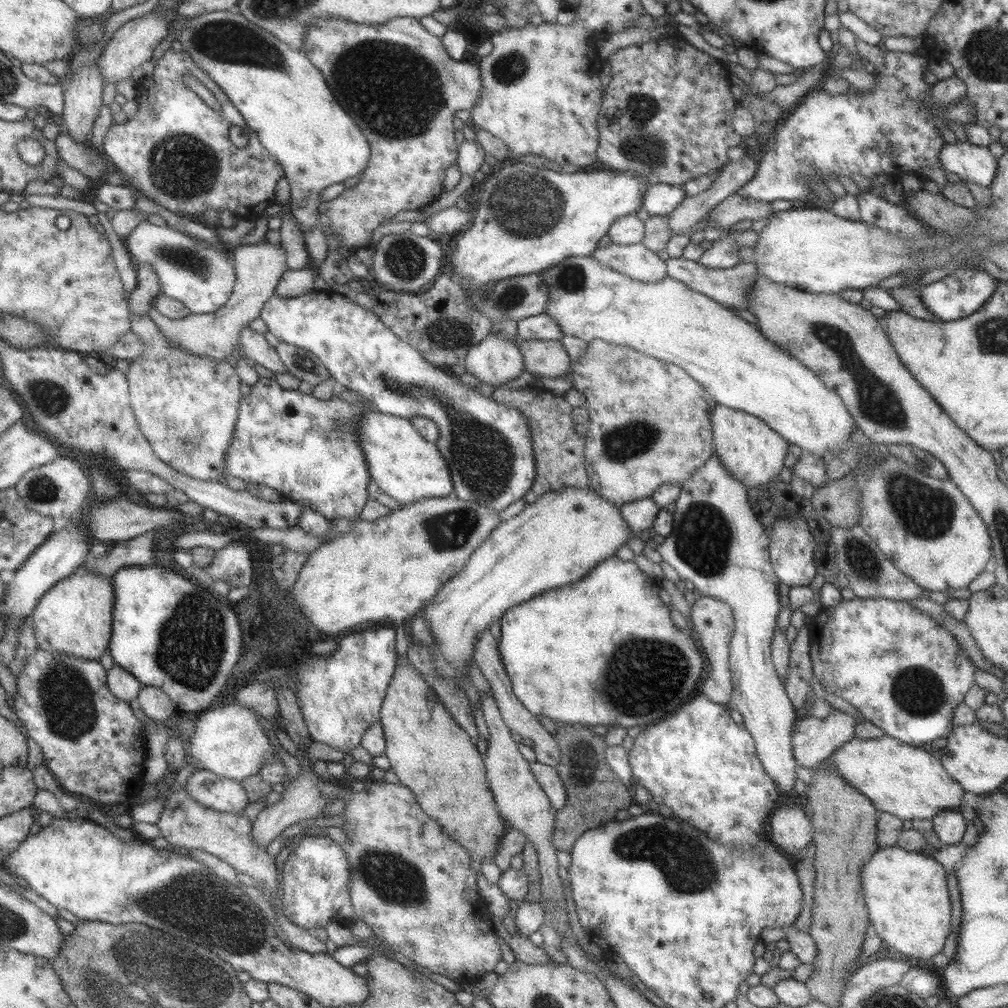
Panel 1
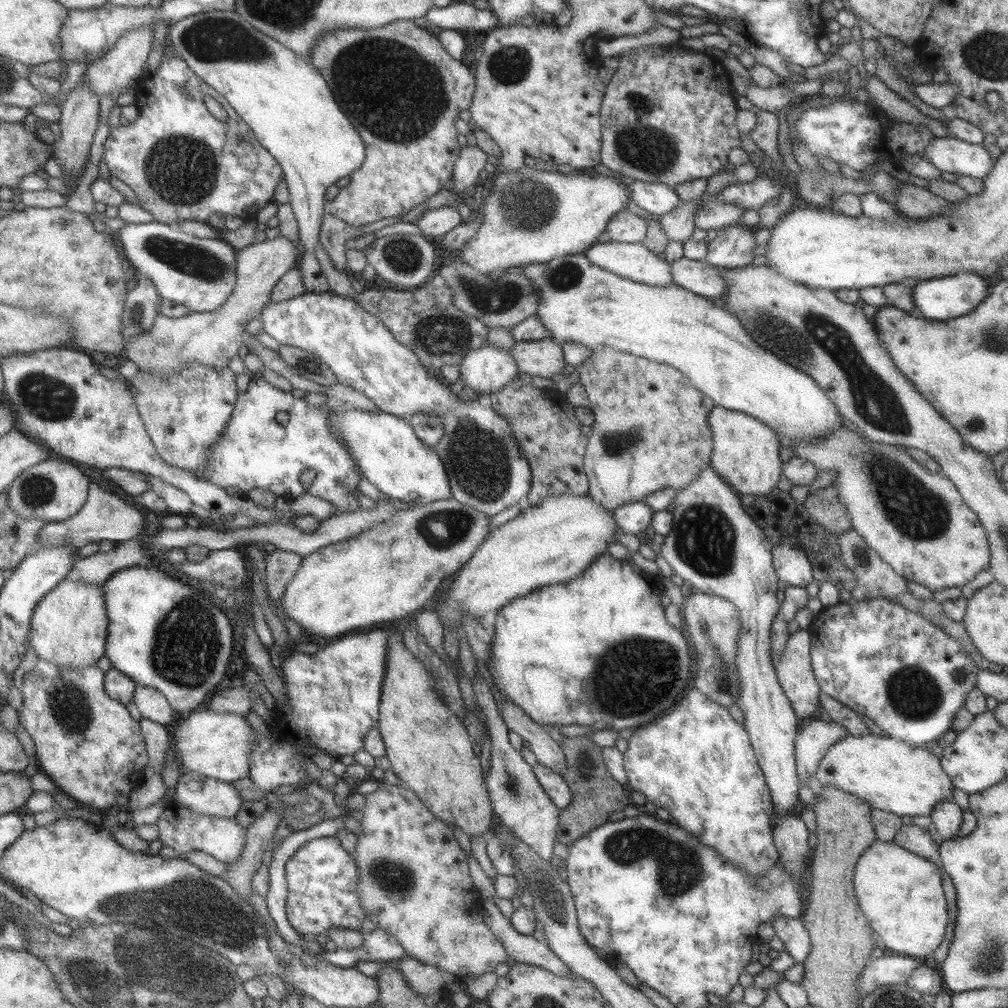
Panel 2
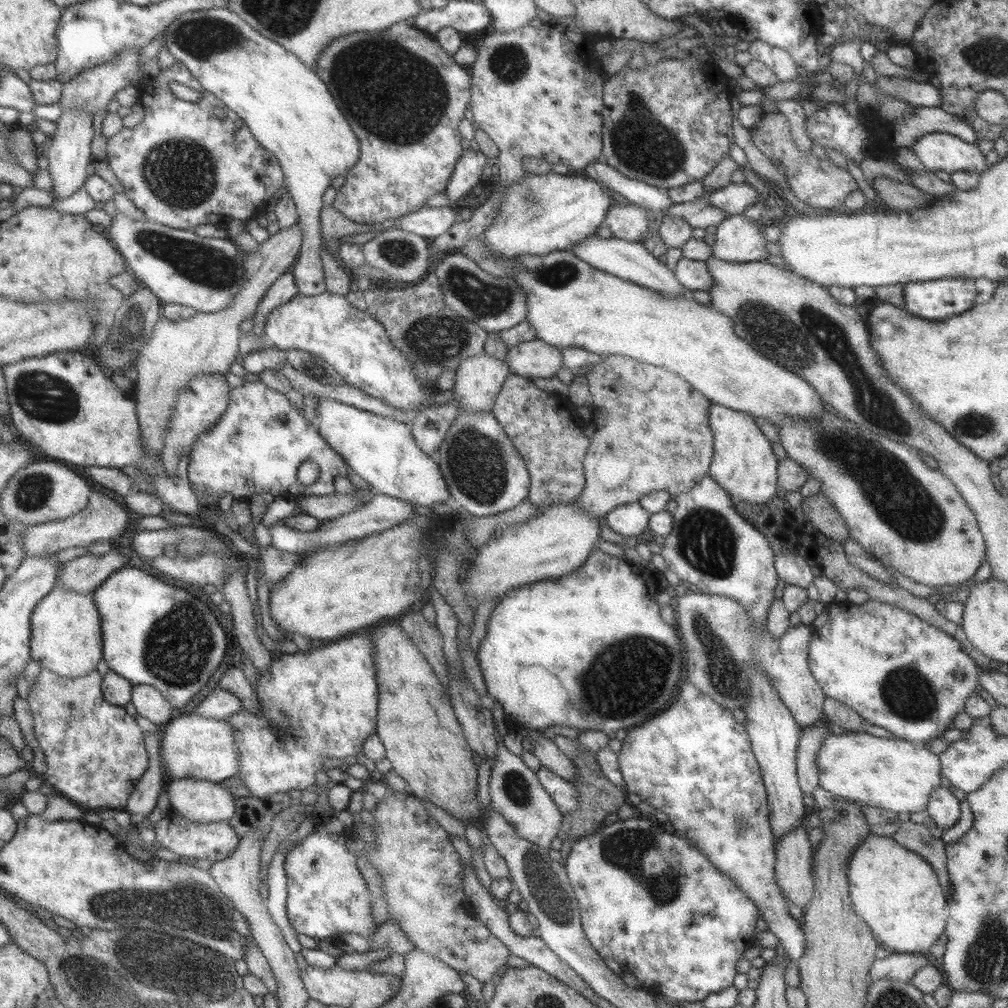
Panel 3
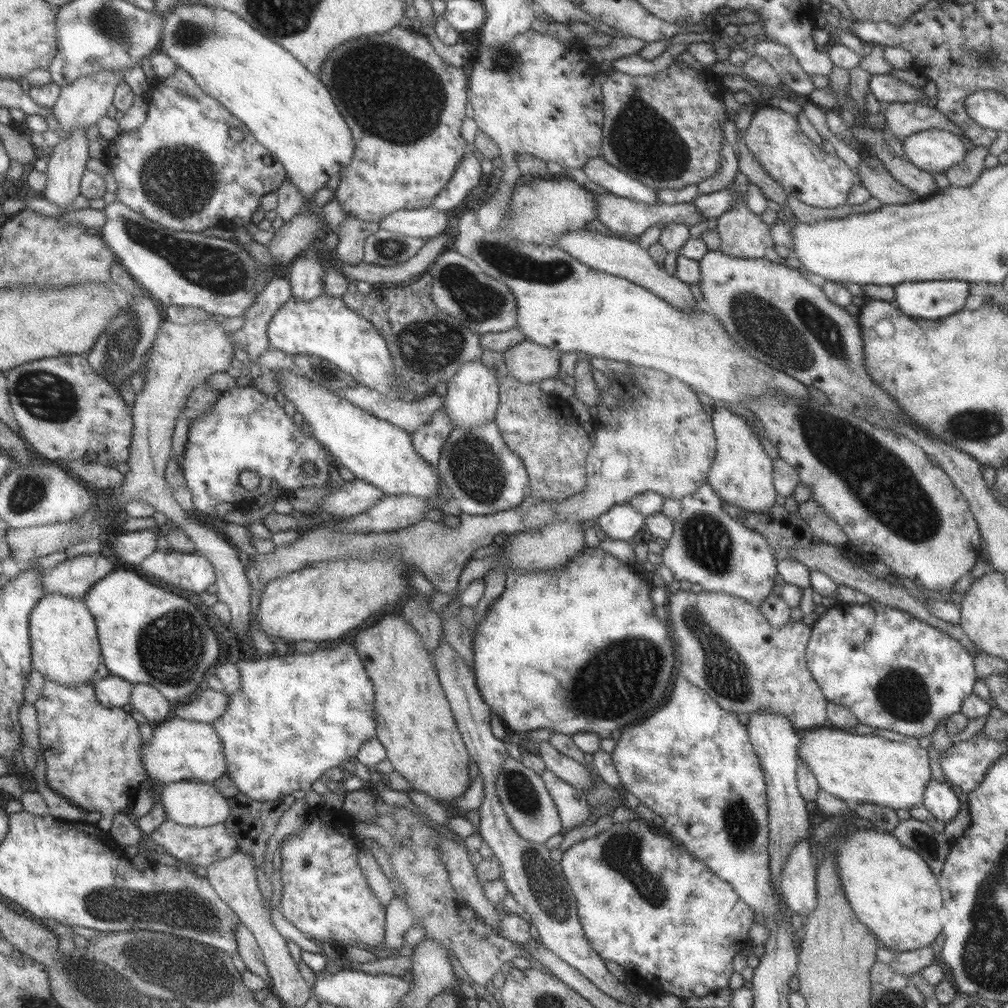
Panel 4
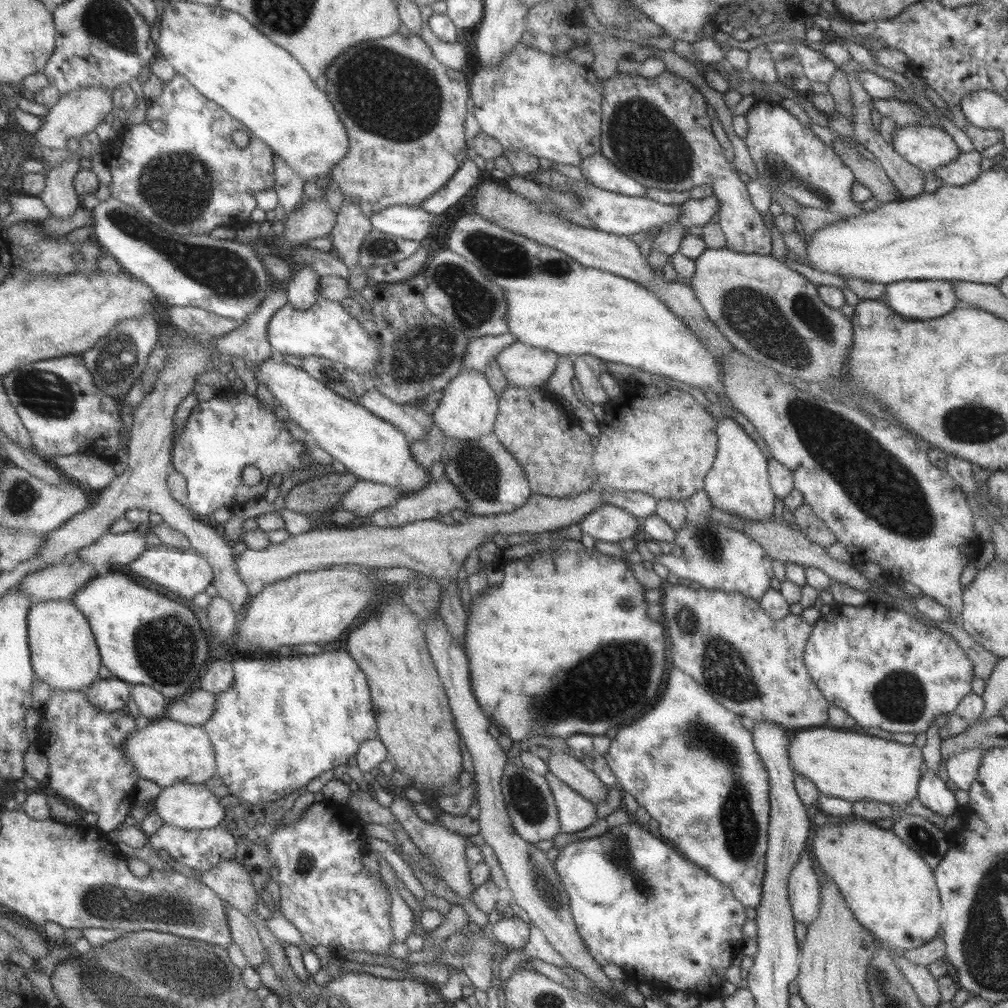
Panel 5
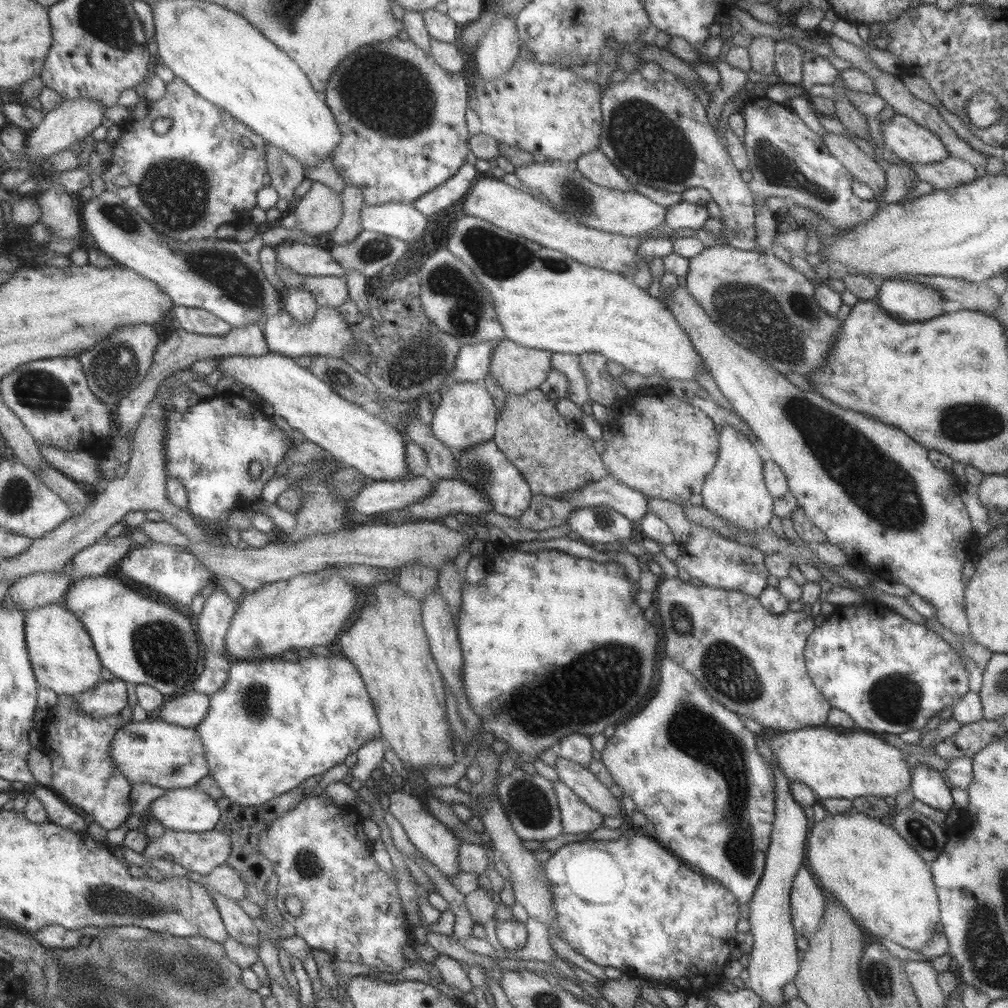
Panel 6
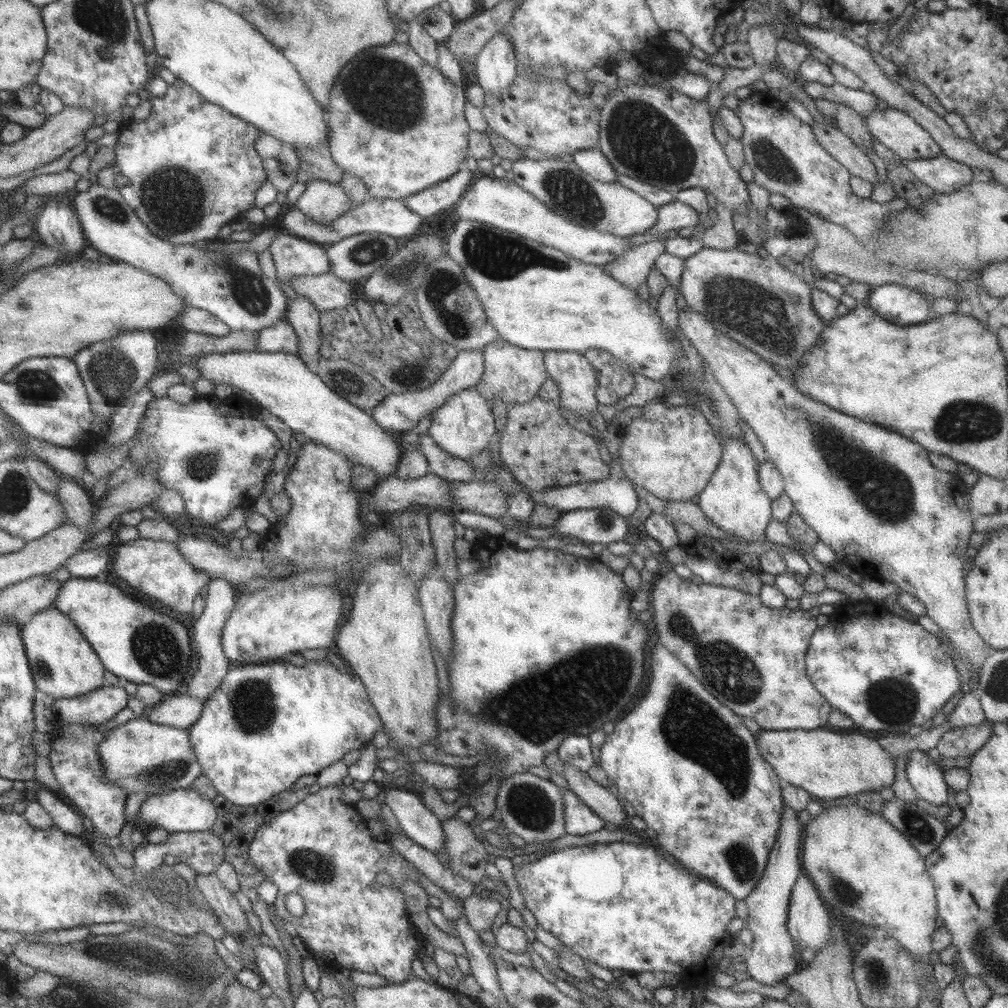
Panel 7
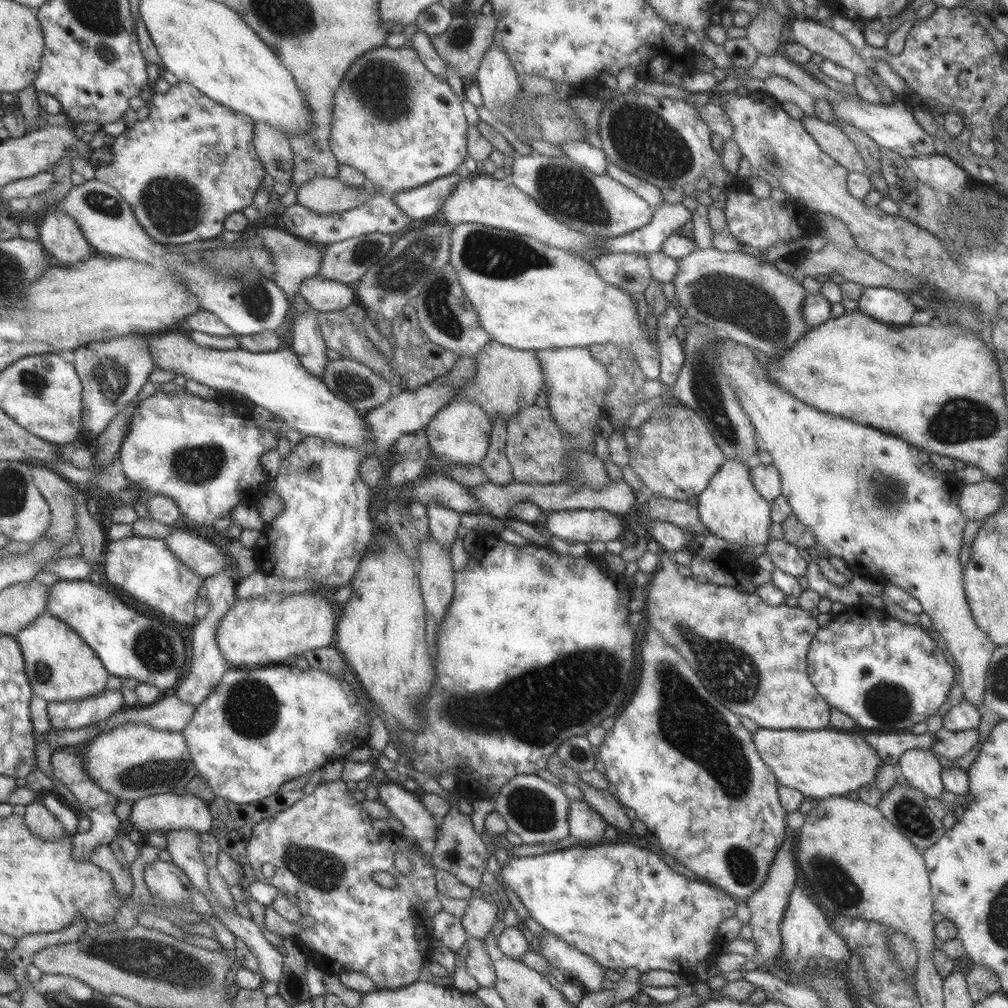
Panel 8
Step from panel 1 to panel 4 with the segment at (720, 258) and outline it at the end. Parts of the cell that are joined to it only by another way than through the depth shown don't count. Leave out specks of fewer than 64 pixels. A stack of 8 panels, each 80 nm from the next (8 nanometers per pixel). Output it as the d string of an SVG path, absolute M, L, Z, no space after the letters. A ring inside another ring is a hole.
M741 195L726 211L717 217L721 245L717 252L739 258L763 258L774 264L783 264L783 258L773 250L769 227L753 214Z

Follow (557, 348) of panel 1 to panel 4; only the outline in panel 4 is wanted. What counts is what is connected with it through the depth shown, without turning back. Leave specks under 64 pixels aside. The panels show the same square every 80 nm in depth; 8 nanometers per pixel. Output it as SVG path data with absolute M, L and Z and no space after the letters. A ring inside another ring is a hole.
M523 339L502 353L509 377L523 384L558 376L560 353Z

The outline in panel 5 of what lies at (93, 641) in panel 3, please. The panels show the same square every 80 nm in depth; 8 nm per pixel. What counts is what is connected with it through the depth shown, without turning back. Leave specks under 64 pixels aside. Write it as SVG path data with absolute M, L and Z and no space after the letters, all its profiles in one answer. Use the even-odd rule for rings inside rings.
M46 600L31 604L26 629L30 663L34 676L59 690L87 688L98 678L101 665L97 645L89 623L71 600Z

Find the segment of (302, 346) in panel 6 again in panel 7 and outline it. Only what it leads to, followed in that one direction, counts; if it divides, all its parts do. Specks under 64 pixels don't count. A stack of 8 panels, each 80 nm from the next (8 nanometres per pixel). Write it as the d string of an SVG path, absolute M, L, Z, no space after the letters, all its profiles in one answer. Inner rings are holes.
M285 318L273 326L265 326L259 329L254 340L254 350L259 352L285 351L295 355L297 349L298 338Z

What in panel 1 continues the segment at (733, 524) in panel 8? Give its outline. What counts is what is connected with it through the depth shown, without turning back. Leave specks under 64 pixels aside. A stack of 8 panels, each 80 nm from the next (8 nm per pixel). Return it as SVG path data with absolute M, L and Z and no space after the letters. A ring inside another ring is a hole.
M715 405L710 416L714 454L730 475L745 488L759 488L778 479L783 468L787 441L762 420L740 410Z

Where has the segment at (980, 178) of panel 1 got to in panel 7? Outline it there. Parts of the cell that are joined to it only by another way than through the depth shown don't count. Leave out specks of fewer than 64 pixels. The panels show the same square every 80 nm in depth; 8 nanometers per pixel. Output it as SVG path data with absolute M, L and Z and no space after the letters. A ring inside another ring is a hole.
M888 106L884 110L875 108L871 109L866 115L859 115L861 115L872 138L886 146L899 158L904 160L931 158L939 155L941 152L937 143L931 138L931 135L902 110Z

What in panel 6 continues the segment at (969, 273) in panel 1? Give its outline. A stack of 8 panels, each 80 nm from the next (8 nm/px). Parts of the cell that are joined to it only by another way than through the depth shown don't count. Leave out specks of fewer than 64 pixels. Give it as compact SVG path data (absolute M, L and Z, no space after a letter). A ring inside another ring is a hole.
M900 279L884 280L879 284L877 307L881 307L895 321L921 322L940 316L943 297L932 288Z

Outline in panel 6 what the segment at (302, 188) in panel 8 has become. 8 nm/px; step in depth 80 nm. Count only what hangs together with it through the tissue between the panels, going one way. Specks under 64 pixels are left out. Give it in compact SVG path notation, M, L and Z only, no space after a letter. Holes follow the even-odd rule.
M312 181L309 190L300 199L292 203L289 211L295 215L299 230L304 234L315 238L320 234L331 234L342 217L341 195L322 182Z

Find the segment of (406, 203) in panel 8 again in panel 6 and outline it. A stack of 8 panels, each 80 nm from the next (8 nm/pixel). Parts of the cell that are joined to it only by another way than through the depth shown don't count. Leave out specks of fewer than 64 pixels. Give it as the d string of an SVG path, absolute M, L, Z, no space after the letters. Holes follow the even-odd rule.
M465 162L451 178L429 192L424 192L419 198L412 200L411 204L423 216L429 217L429 214L435 214L435 212L451 206L462 196L466 196L465 194L471 188L471 184L475 182L475 178L477 178L477 169Z

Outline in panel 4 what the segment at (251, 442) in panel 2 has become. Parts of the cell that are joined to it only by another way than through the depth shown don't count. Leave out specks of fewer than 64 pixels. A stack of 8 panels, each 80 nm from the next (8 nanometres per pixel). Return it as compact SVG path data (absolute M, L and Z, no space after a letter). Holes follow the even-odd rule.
M253 385L233 387L220 393L202 415L190 422L183 455L176 457L176 468L184 476L193 508L209 514L215 510L215 504L249 502L265 494L271 480L277 482L281 492L301 487L322 487L328 483L329 462L336 470L337 462L315 438L303 435L291 419L275 403L273 396L263 395ZM304 462L315 466L314 474L303 475L301 464ZM244 470L253 470L259 475L259 484L253 490L239 485L237 476Z

